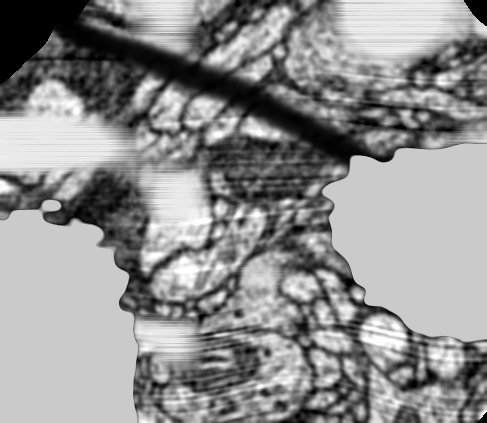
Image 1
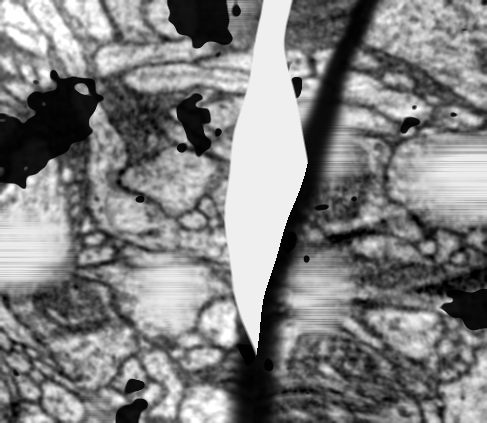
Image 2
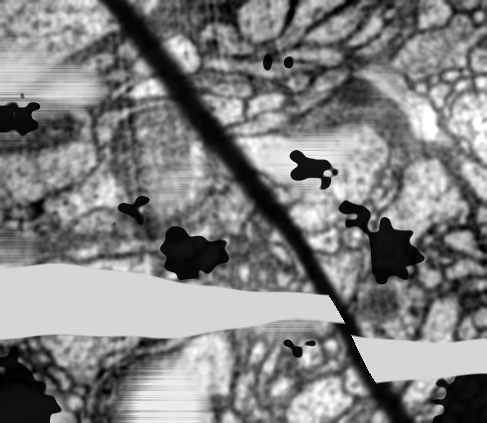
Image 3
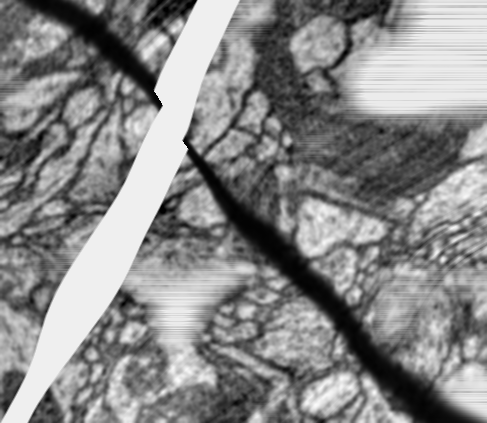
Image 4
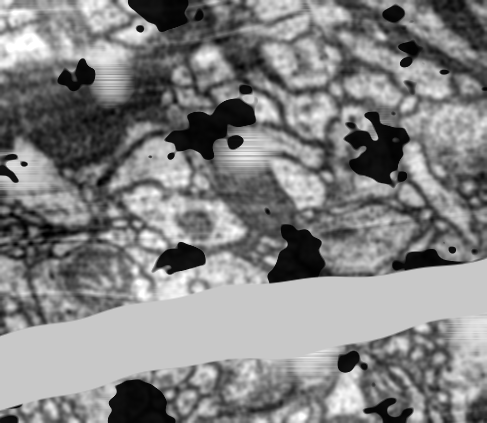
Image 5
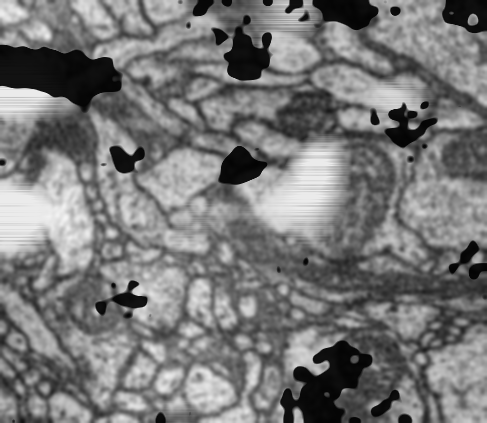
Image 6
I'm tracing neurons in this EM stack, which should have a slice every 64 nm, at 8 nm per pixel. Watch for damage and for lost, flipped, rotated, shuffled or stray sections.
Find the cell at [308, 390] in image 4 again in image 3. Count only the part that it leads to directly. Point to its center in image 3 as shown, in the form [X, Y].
[320, 404]

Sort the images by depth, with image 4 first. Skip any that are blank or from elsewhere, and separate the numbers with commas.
4, 5, 1, 2, 6, 3

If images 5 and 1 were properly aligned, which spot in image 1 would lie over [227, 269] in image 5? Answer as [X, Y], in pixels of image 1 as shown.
[282, 256]

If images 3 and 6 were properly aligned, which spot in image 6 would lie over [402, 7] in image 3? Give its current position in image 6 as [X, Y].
[63, 13]

